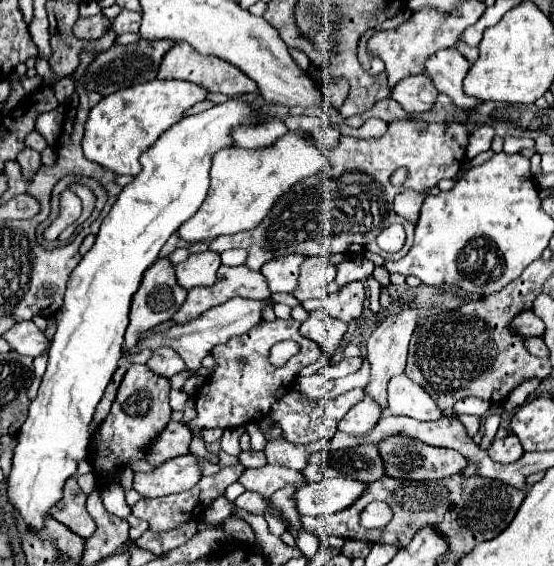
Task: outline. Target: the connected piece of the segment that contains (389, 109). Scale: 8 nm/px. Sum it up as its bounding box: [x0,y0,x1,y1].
[359,97,411,123]

